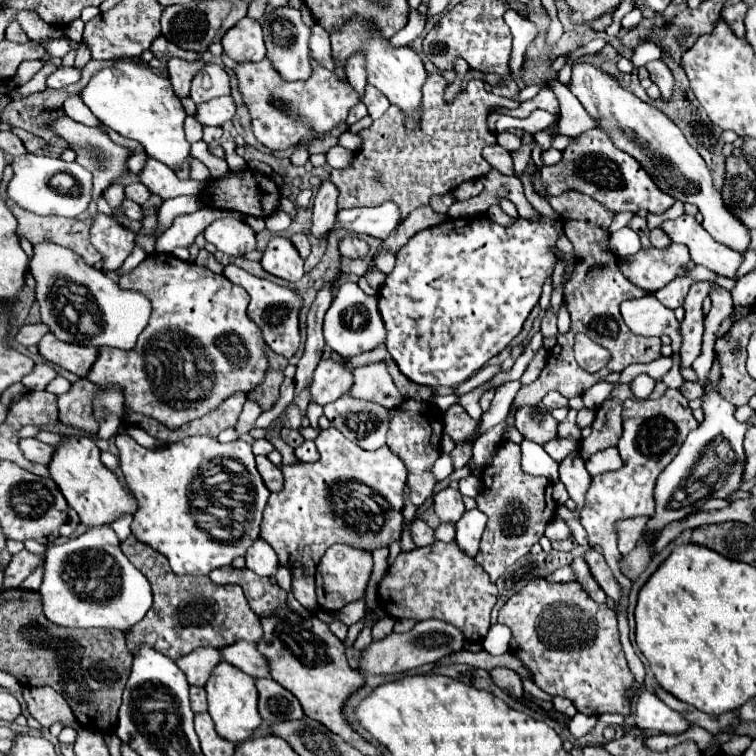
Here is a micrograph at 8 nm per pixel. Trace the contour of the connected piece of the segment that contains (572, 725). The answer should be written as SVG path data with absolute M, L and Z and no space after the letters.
M577 713L577 715L569 721L569 731L571 731L573 739L585 737L593 727L595 727L595 715L583 715L583 713Z

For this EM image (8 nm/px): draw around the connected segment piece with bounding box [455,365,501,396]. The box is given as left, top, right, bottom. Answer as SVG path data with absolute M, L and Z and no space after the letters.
M486 365L485 367L481 368L470 379L458 385L455 389L455 394L460 396L470 392L474 388L488 382L500 371L501 365Z

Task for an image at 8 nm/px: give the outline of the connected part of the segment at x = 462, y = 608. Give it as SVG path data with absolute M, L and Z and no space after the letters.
M435 541L427 547L417 547L403 553L385 571L379 591L377 605L393 619L443 619L465 631L469 641L481 643L489 631L491 609L497 603L497 587L489 581L483 567L463 553L457 541Z

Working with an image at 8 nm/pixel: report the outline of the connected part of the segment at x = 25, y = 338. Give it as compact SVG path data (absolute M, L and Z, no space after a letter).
M37 323L37 325L23 325L19 329L19 333L15 335L15 341L23 347L31 347L31 345L37 345L39 339L47 333L47 325L43 323Z

